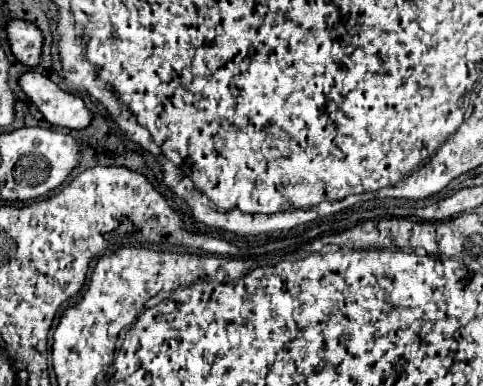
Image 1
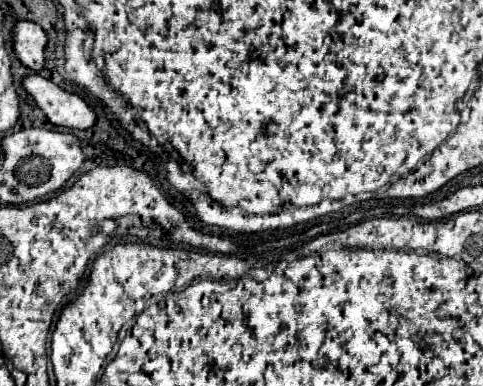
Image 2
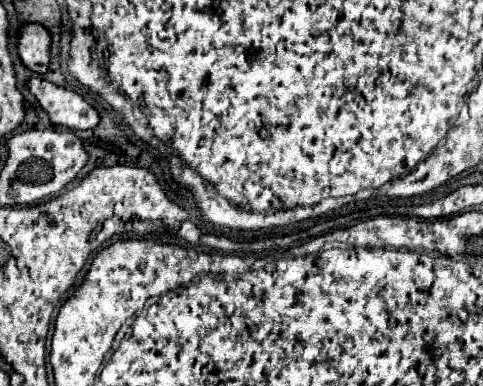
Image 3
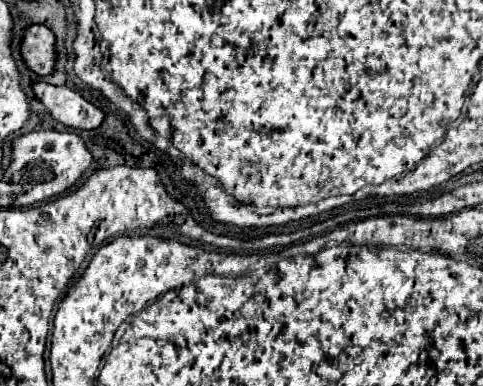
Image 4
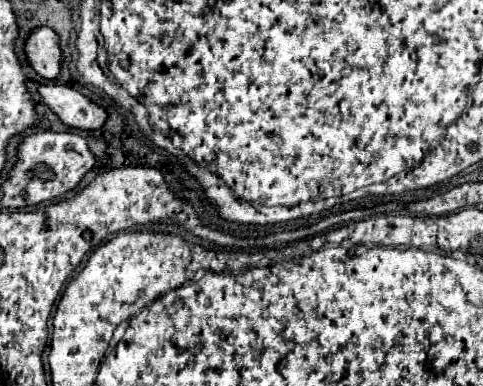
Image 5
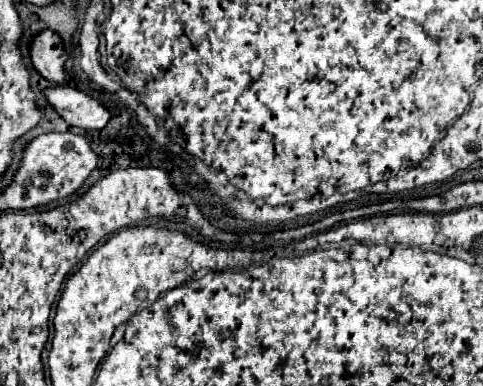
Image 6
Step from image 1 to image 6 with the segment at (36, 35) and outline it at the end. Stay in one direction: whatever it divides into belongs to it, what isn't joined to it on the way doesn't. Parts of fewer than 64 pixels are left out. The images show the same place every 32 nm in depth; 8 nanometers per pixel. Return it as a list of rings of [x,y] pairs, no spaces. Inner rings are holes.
[[[42,30],[38,36],[34,36],[30,54],[32,54],[32,64],[40,76],[44,76],[54,84],[64,84],[66,80],[64,64],[68,60],[68,54],[64,50],[62,38],[56,32]]]

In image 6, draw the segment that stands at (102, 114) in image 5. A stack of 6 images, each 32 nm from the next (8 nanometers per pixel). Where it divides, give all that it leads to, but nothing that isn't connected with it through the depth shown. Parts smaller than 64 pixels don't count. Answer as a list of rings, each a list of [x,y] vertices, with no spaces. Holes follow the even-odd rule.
[[[54,86],[44,90],[44,94],[68,126],[78,126],[84,130],[102,130],[112,118],[112,114],[100,100],[76,88]]]

